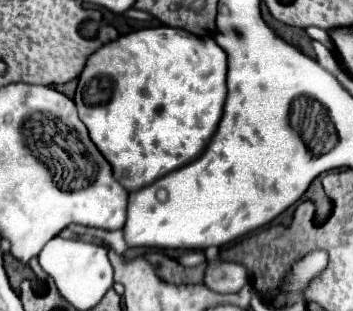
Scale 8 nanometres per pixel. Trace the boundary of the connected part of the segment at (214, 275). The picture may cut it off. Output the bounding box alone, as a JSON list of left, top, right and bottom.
[204,255,248,293]

